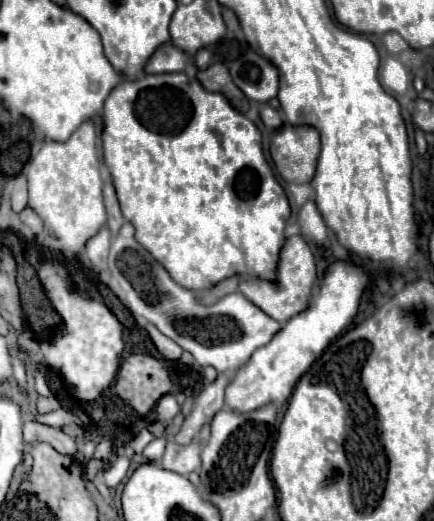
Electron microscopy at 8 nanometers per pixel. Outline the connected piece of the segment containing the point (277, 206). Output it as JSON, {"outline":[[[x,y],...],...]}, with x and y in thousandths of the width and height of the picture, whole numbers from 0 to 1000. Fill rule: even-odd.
{"outline":[[[371,140],[371,144],[334,144],[316,155],[274,159],[242,194],[237,236],[242,236],[242,248],[233,255],[237,313],[251,321],[251,332],[256,332],[256,344],[270,363],[274,390],[279,390],[283,417],[311,436],[311,459],[385,516],[385,524],[399,532],[403,543],[412,543],[426,555],[463,559],[537,528],[569,528],[569,532],[592,532],[611,539],[634,539],[643,486],[657,466],[652,440],[666,417],[666,390],[661,390],[652,359],[638,351],[606,298],[601,255],[583,240],[583,232],[574,232],[560,217],[551,217],[514,182],[472,175],[454,152],[440,152],[426,140]]]}

